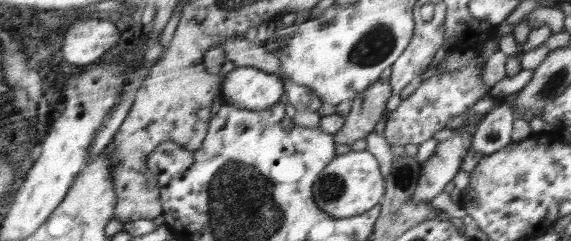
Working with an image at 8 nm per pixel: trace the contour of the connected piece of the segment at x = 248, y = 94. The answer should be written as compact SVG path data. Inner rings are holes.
M252 66L236 67L222 83L221 100L238 109L264 111L284 94L284 82L278 74Z

